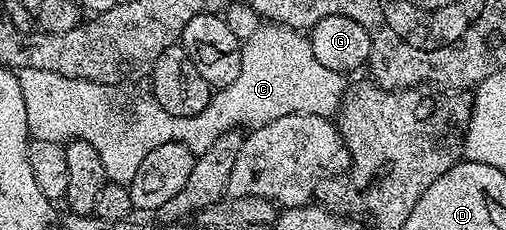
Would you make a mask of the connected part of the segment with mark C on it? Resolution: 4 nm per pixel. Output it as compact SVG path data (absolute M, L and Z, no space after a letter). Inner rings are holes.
M262 23L251 36L242 41L242 54L240 55L240 75L236 75L236 83L227 89L219 89L211 96L208 107L200 111L200 115L168 115L164 107L154 100L153 96L138 97L130 105L130 117L122 110L118 102L117 85L101 85L91 81L81 81L75 77L61 77L52 71L32 71L31 69L17 70L20 91L24 91L24 107L28 111L28 127L30 137L36 141L56 141L69 143L83 141L92 143L104 163L107 178L115 185L126 185L136 175L136 167L144 163L144 155L148 151L156 151L164 143L184 143L184 147L191 149L196 155L208 151L216 139L225 133L235 131L249 131L259 129L272 119L280 119L284 115L307 113L327 119L333 118L336 99L343 97L330 97L330 105L322 105L322 97L314 97L314 89L306 89L306 65L318 65L316 55L312 55L309 36L303 35L297 29L290 29L287 25L277 23Z

